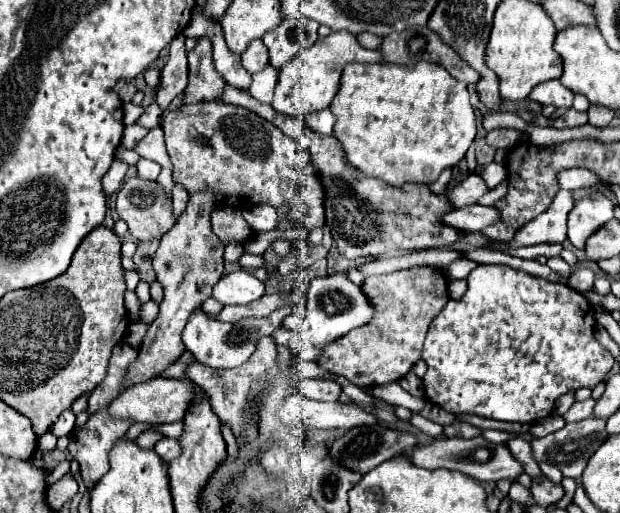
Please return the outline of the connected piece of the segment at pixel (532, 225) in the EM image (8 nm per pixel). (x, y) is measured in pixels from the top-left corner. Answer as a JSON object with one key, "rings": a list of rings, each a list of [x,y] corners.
{"rings":[[[560,191],[548,211],[540,213],[534,221],[524,225],[510,243],[498,243],[506,247],[526,247],[538,243],[564,243],[566,241],[566,219],[572,211],[572,191]]]}

